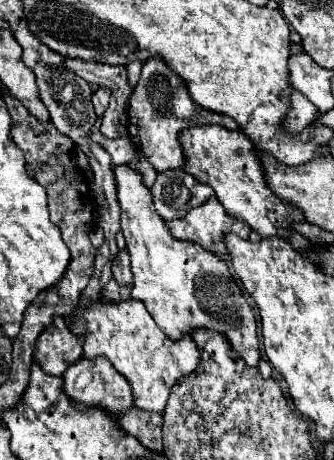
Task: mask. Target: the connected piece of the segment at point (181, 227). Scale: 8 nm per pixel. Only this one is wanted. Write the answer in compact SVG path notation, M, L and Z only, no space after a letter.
M215 196L209 198L203 206L191 210L185 218L171 220L167 224L175 238L195 242L213 254L225 254L223 234L235 232L247 240L251 232L245 224L231 218Z

